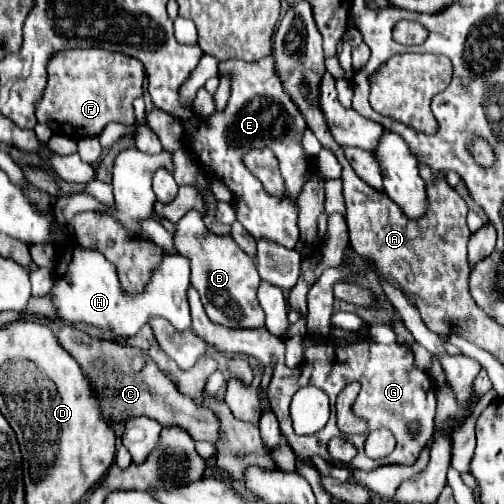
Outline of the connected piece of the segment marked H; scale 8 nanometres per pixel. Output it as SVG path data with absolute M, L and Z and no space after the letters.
M67 241L63 245L63 253L59 253L59 261L55 267L55 283L49 291L51 303L57 311L57 317L71 323L87 323L99 327L101 331L109 331L115 339L129 339L139 333L139 329L147 323L147 315L161 315L169 319L179 331L191 325L189 303L187 303L187 287L189 287L189 263L183 255L169 257L153 267L151 279L141 293L127 293L121 289L117 267L105 259L103 253L95 249L79 247L75 241Z

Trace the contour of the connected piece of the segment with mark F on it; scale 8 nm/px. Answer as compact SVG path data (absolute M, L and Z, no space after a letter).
M105 49L59 51L59 55L51 55L51 63L47 65L47 85L43 89L41 99L35 103L37 121L49 125L55 135L67 135L75 141L99 135L111 121L131 125L135 123L133 101L143 95L143 79L145 79L143 65L137 59L127 57L123 53L111 53Z

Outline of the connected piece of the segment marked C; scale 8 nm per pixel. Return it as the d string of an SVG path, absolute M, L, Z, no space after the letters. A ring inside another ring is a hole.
M61 327L59 331L59 343L73 355L73 359L83 367L83 371L89 375L93 389L97 395L101 395L103 401L103 409L109 417L117 419L117 421L125 421L127 415L129 417L137 417L137 415L149 415L151 419L157 419L161 425L169 427L169 425L179 425L185 431L189 431L189 435L195 441L209 441L211 445L217 445L221 439L221 423L219 417L205 405L195 403L191 397L179 393L175 389L175 385L159 371L159 367L155 365L153 359L147 357L147 353L143 353L141 349L135 347L121 347L113 341L105 341L99 337L93 337L89 333L83 333L75 327ZM135 355L145 357L147 365L141 373L135 373L131 369L131 359Z

